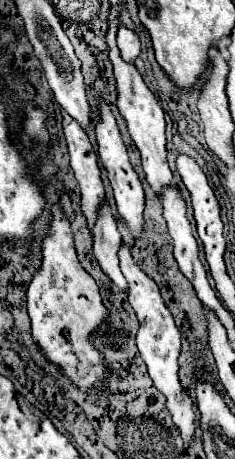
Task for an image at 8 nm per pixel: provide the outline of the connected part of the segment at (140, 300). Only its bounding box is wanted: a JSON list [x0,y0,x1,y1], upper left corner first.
[119,243,195,441]

